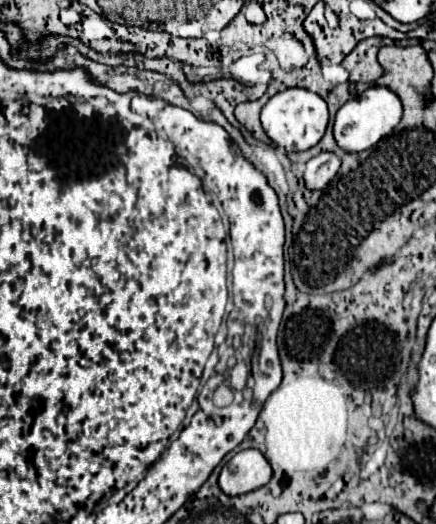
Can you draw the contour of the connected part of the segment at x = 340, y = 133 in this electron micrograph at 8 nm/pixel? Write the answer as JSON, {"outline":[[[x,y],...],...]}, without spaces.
{"outline":[[[373,85],[369,89],[365,89],[361,95],[357,95],[353,101],[347,101],[335,117],[335,125],[333,125],[333,133],[337,139],[337,145],[345,151],[365,151],[373,145],[377,145],[385,135],[389,135],[395,125],[401,121],[403,115],[403,105],[401,99],[387,87],[379,87]]]}

